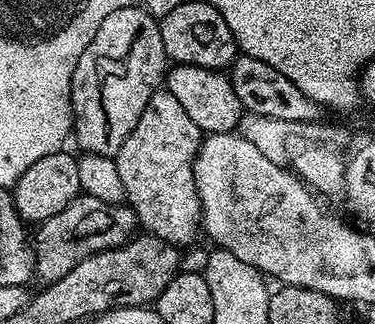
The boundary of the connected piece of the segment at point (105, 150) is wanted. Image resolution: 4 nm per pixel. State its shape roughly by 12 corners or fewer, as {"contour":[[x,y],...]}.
{"contour":[[167,59],[106,67],[102,103],[110,139],[76,143],[113,158],[165,82]]}

